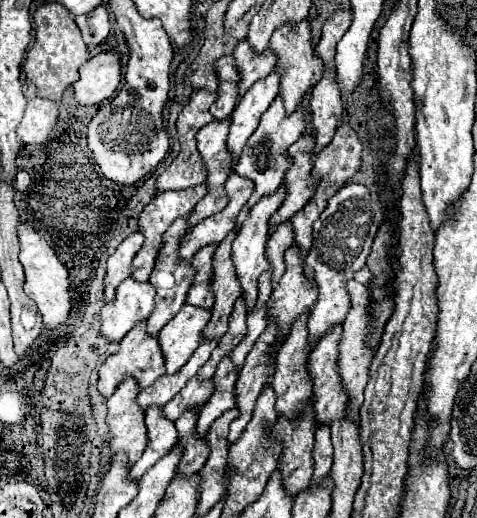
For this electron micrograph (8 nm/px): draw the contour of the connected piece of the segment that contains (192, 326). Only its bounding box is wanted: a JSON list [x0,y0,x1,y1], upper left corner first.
[158,304,210,374]

